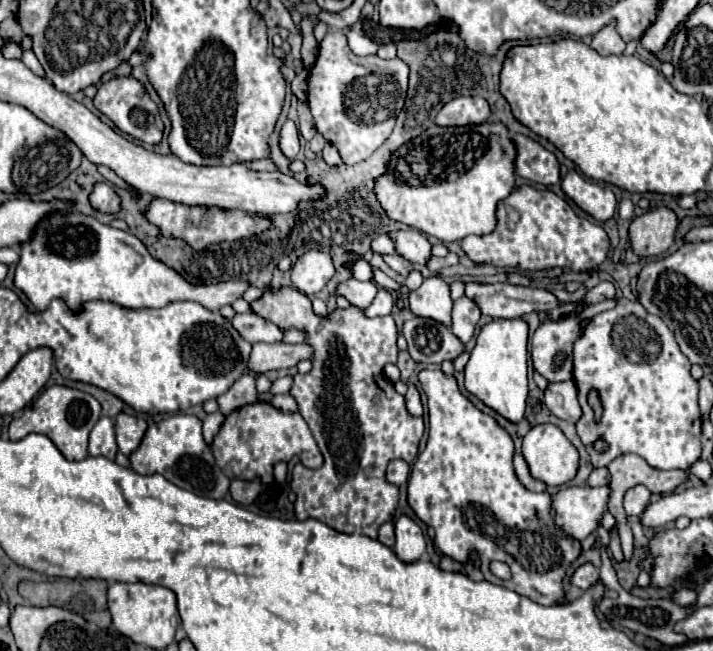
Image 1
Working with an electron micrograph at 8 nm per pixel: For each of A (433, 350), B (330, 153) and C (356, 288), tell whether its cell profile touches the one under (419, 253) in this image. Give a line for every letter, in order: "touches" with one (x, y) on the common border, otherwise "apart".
A: apart
B: apart
C: apart

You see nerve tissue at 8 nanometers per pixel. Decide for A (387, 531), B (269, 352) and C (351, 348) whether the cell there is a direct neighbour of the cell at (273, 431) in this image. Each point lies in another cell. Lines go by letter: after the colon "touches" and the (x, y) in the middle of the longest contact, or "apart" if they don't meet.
A: apart
B: apart
C: touches (315, 442)

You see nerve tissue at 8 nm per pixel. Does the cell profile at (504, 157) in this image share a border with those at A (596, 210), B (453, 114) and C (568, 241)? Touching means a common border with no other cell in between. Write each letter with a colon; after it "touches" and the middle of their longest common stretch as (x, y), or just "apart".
A: apart
B: touches (461, 126)
C: touches (495, 218)

